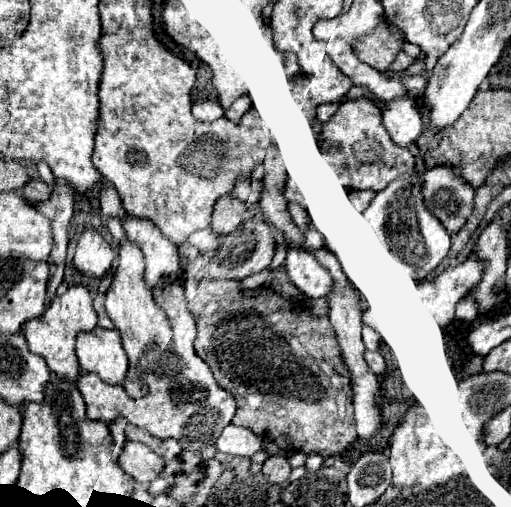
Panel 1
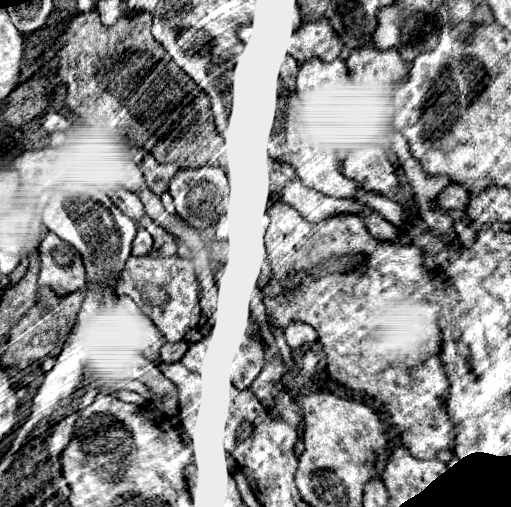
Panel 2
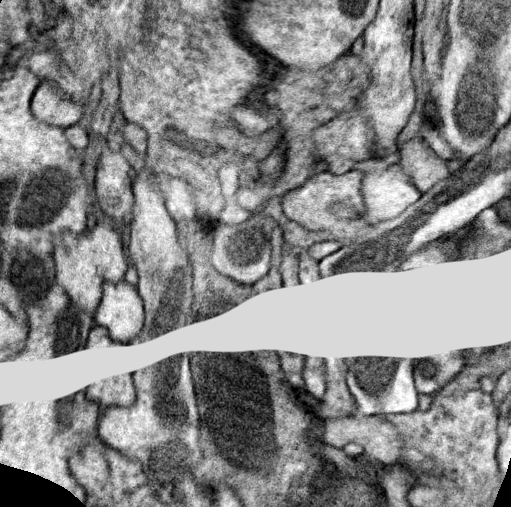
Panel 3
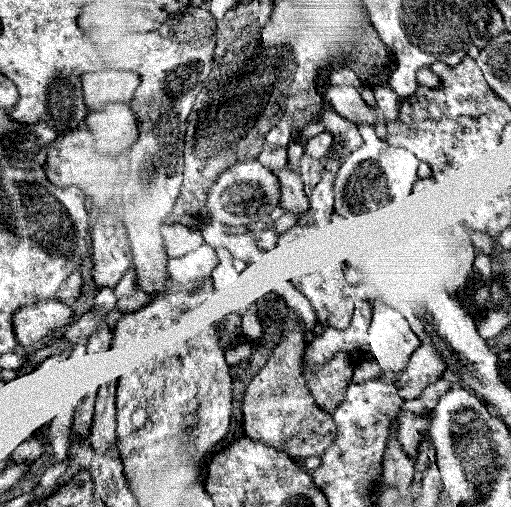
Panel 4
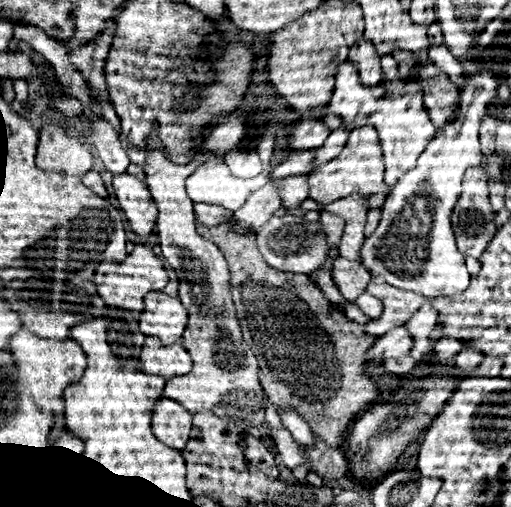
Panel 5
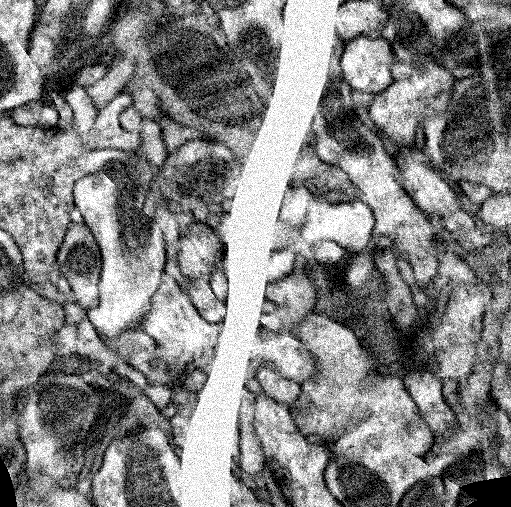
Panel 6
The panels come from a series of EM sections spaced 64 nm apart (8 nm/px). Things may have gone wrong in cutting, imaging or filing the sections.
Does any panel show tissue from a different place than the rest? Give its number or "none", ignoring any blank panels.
none

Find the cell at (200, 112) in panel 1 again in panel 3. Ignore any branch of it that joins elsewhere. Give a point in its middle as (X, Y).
(252, 124)

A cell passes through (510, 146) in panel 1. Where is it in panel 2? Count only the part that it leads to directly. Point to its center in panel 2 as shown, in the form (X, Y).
(37, 334)

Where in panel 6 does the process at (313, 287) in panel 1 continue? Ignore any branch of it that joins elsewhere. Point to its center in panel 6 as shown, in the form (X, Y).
(129, 116)

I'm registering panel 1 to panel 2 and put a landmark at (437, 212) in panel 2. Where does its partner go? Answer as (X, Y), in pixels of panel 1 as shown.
(56, 182)

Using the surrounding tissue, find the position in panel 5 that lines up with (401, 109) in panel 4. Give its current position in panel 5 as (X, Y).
(469, 333)

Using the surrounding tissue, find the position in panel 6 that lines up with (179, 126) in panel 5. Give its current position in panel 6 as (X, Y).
(402, 270)

